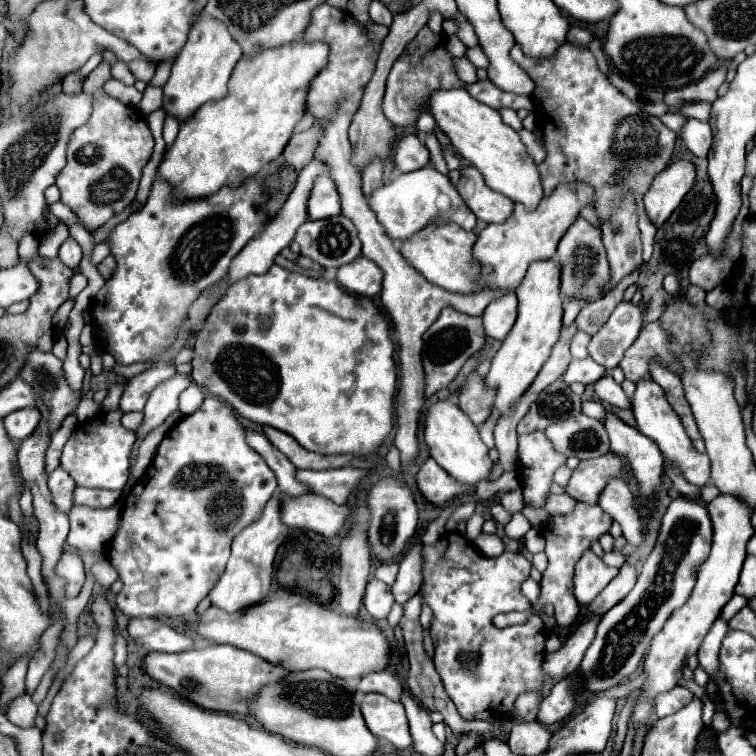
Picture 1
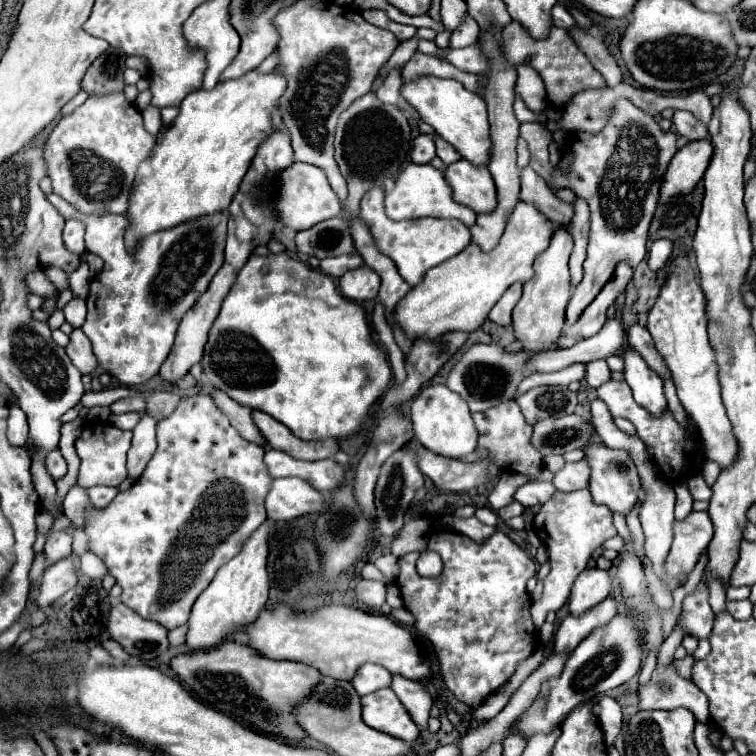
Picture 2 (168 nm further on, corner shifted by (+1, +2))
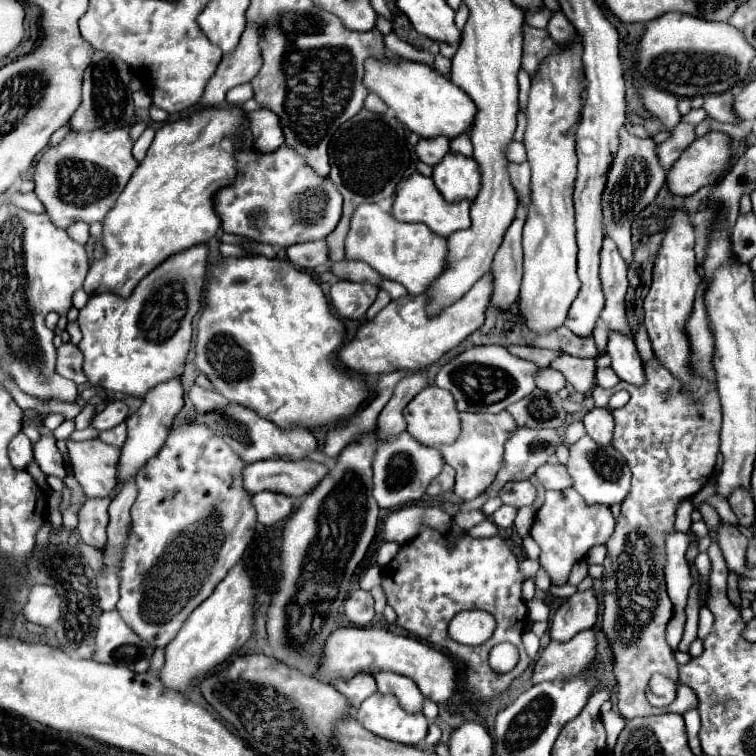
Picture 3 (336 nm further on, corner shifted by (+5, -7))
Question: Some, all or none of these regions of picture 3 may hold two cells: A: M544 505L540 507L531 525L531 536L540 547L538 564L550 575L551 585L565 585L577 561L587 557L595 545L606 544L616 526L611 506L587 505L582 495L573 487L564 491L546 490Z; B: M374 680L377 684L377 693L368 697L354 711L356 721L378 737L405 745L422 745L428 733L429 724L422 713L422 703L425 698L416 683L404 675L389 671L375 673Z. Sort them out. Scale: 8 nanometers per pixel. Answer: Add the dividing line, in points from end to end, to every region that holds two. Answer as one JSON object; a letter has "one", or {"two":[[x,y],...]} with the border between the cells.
{"A":"one","B":{"two":[[377,692],[391,693],[399,704],[410,713],[421,710]]}}

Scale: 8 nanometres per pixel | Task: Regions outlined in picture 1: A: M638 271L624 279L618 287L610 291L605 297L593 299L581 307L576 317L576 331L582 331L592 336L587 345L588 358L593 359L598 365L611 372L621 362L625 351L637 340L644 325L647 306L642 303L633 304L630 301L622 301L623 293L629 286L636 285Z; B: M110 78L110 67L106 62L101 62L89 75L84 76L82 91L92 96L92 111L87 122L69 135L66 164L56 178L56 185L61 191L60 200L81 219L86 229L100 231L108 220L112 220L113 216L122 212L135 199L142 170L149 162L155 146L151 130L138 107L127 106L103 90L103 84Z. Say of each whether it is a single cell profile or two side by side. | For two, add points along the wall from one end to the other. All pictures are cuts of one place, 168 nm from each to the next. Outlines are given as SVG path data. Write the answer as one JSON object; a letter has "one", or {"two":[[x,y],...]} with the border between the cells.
{"A":{"two":[[622,301],[610,313],[592,337]]},"B":"one"}

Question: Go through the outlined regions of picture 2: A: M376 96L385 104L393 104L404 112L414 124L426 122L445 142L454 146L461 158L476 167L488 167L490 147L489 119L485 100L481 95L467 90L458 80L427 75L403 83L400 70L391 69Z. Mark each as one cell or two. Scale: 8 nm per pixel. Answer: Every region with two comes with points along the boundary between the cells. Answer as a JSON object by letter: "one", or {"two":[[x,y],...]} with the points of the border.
{"A":{"two":[[403,83],[400,86],[400,94],[413,107],[421,120]]}}

